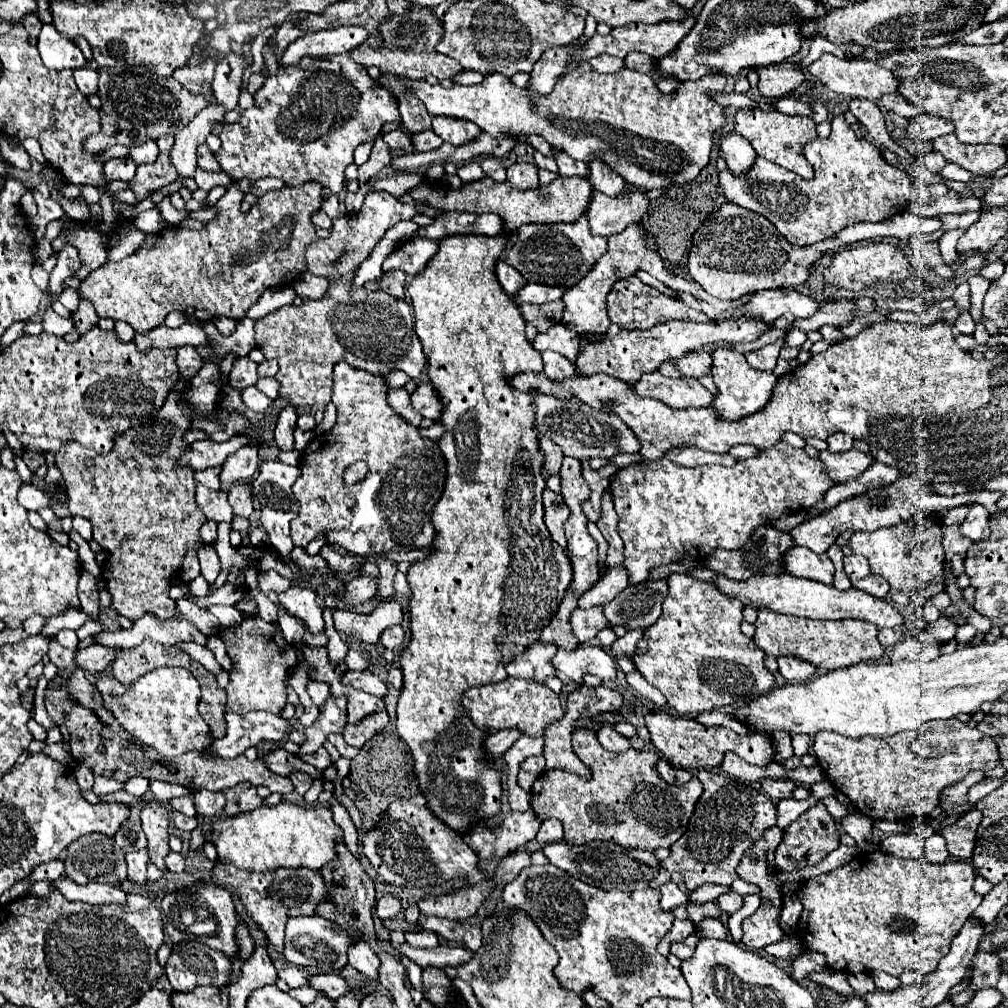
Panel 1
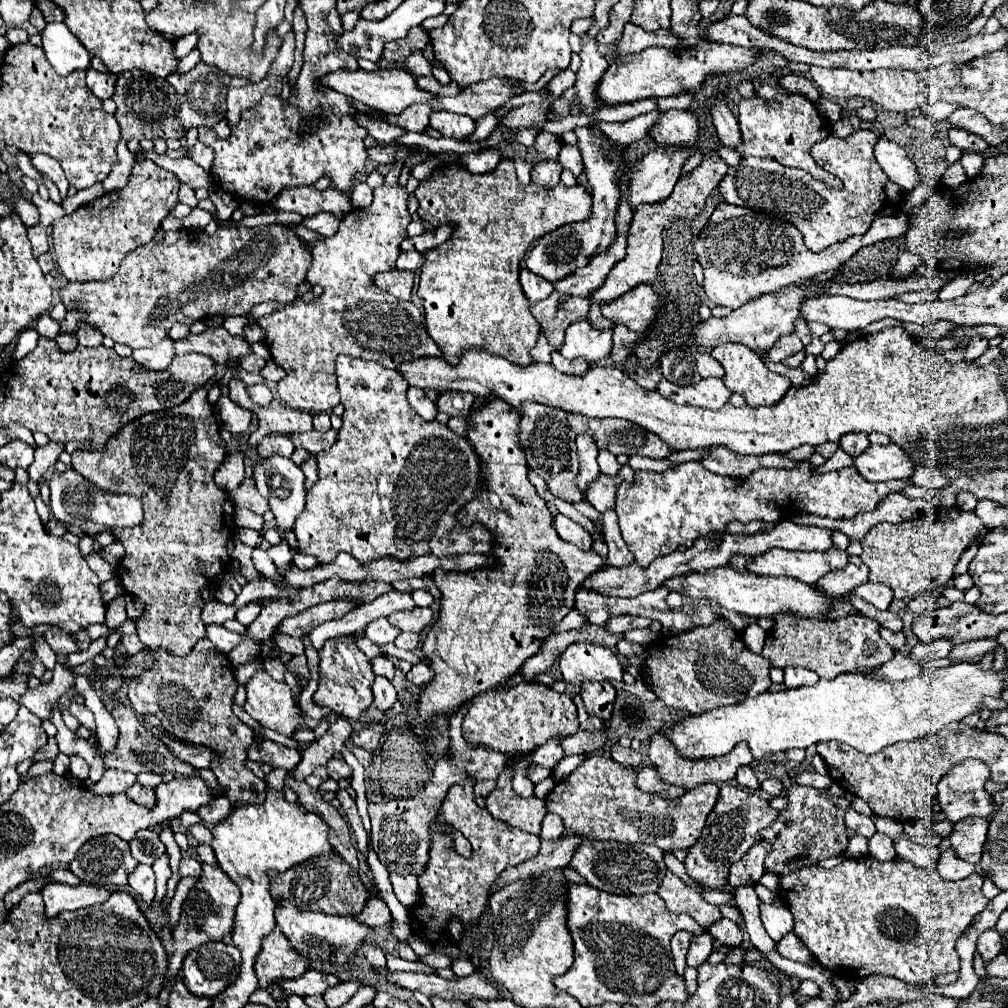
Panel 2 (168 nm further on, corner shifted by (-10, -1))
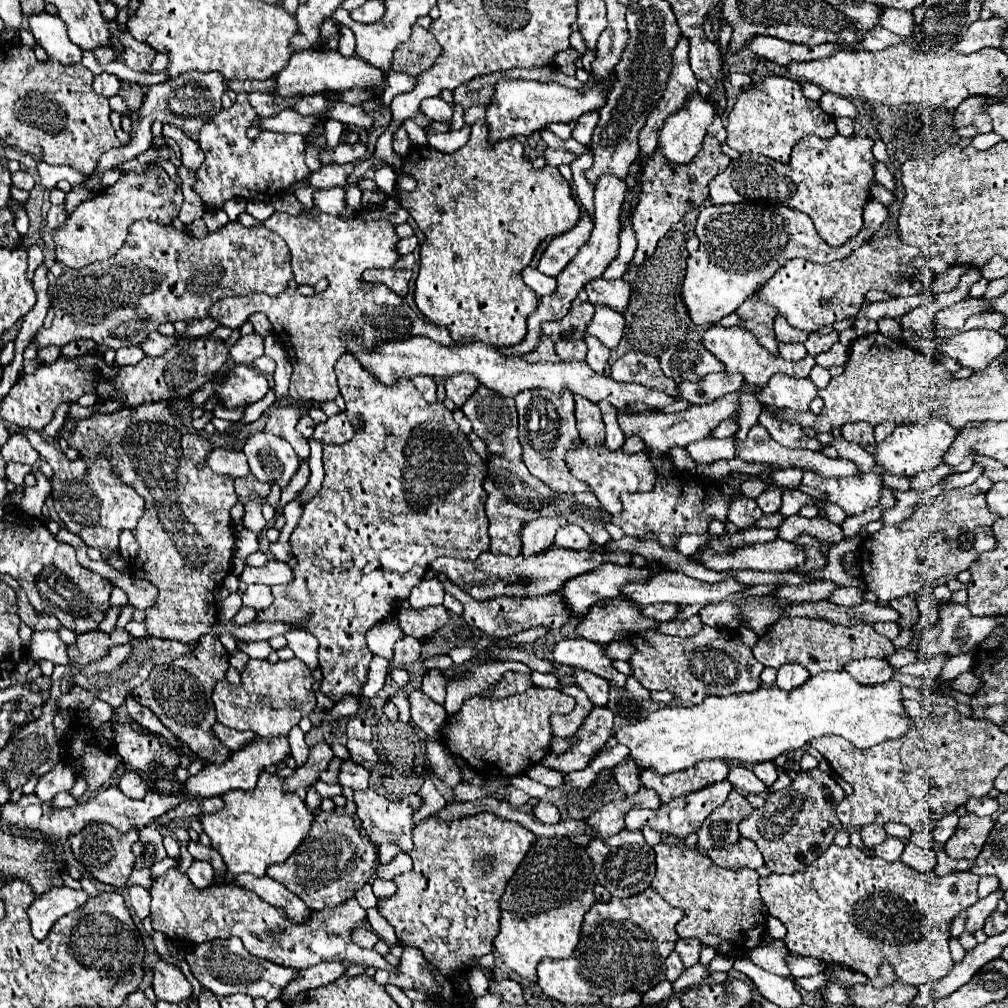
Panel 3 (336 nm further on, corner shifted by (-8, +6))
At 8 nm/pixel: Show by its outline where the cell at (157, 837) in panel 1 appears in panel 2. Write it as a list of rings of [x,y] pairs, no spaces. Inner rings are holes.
[[[137,782],[127,790],[127,796],[129,796],[135,804],[145,806],[145,808],[153,808],[153,804],[157,804],[155,788],[151,788],[151,786],[141,786],[141,784],[137,784]]]

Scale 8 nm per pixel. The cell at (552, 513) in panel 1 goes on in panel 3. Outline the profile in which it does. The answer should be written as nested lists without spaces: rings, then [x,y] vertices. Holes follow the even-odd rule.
[[[569,523],[569,525],[561,527],[559,533],[555,535],[555,545],[565,547],[565,549],[575,549],[575,551],[579,551],[579,549],[591,547],[591,539],[589,539],[589,535],[587,535],[579,525]]]

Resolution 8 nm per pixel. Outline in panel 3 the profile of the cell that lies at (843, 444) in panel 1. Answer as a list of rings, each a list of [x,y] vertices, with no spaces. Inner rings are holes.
[[[849,423],[849,425],[843,425],[843,437],[847,441],[859,443],[859,445],[875,443],[875,439],[873,439],[873,427],[869,423]]]

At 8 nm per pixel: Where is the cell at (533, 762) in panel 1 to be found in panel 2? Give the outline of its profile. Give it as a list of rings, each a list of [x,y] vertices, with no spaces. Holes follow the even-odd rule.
[[[559,738],[549,740],[547,744],[543,744],[541,748],[537,748],[537,750],[531,754],[531,758],[533,758],[535,764],[539,764],[539,766],[543,766],[543,768],[549,768],[549,770],[553,770],[563,756],[565,756],[565,752],[563,752],[561,746],[559,746]]]

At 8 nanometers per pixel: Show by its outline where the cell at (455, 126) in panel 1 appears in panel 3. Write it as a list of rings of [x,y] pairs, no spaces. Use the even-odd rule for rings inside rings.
[[[441,97],[423,99],[421,113],[425,113],[431,121],[451,121],[453,119],[453,107],[445,103]]]

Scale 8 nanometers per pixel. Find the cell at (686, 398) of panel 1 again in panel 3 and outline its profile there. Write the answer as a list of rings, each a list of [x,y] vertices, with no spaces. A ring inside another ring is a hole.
[[[711,373],[707,375],[703,381],[699,383],[681,383],[679,391],[683,393],[683,397],[693,403],[693,405],[703,405],[703,403],[711,403],[727,393],[737,391],[743,385],[743,375],[735,373]]]

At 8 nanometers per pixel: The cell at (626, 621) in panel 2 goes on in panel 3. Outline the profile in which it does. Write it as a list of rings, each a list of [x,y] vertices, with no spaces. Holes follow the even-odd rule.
[[[659,603],[659,605],[647,605],[643,607],[643,613],[647,617],[653,617],[657,621],[673,621],[679,613],[679,605],[667,605],[667,603]]]

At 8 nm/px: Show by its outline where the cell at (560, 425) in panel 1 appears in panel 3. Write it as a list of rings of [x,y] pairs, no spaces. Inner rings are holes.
[[[743,385],[739,391],[729,393],[725,397],[719,397],[713,403],[707,403],[707,405],[691,405],[691,409],[681,411],[681,413],[671,413],[671,415],[657,413],[657,411],[653,411],[653,413],[641,413],[641,415],[625,415],[625,413],[619,413],[619,425],[621,425],[621,431],[625,433],[625,437],[629,437],[631,433],[641,435],[641,439],[647,445],[647,451],[657,449],[661,453],[667,453],[675,445],[677,447],[685,447],[691,441],[699,441],[699,439],[707,437],[721,421],[731,419],[731,413],[737,413],[739,411],[739,395],[745,393],[745,391],[757,393],[757,391],[761,391],[761,387]]]

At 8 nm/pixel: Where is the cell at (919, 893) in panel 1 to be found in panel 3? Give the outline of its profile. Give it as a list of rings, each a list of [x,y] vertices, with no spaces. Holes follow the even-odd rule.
[[[831,845],[805,873],[795,875],[769,875],[759,879],[759,893],[769,913],[779,919],[785,929],[785,945],[793,957],[817,957],[823,963],[837,963],[851,967],[865,977],[879,975],[879,963],[887,961],[897,973],[897,979],[907,985],[923,985],[945,977],[951,971],[953,959],[949,953],[949,925],[953,917],[971,907],[977,897],[979,877],[971,871],[949,873],[939,877],[935,873],[919,873],[903,861],[883,861],[867,857],[859,847]]]

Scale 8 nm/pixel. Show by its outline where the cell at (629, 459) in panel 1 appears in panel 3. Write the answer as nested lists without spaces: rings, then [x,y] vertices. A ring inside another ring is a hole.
[[[727,419],[727,421],[719,423],[719,427],[715,427],[715,429],[711,431],[711,437],[713,437],[713,439],[723,439],[723,437],[733,437],[733,435],[737,433],[737,429],[739,429],[739,423],[737,423],[735,419]]]

